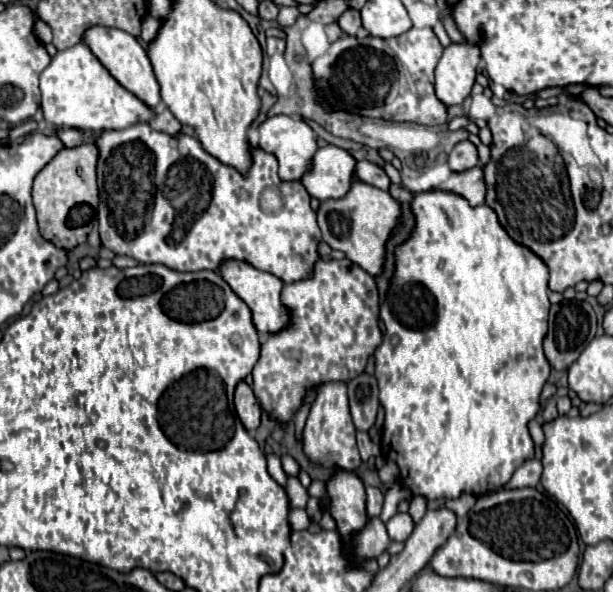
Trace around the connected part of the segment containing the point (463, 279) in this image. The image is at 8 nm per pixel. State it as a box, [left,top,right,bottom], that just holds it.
[376,191,550,497]

